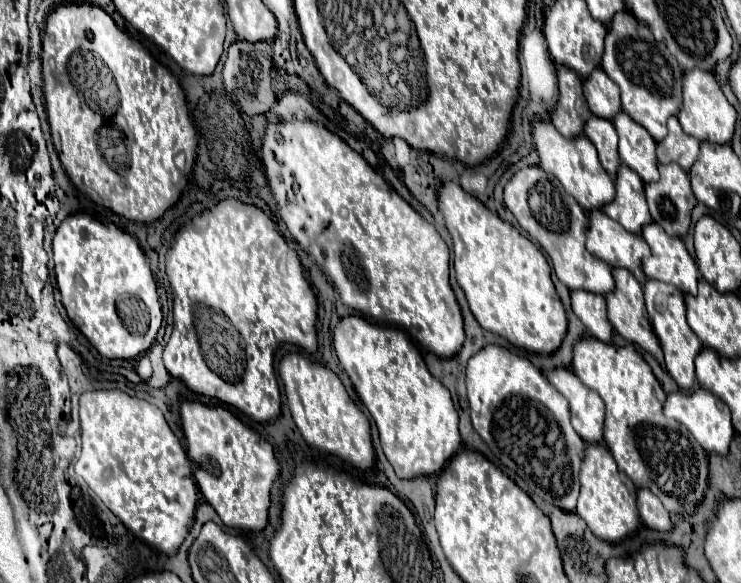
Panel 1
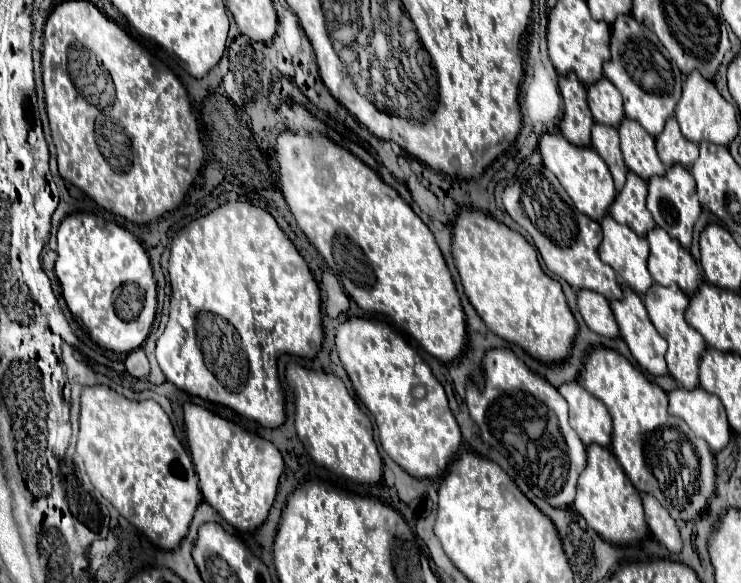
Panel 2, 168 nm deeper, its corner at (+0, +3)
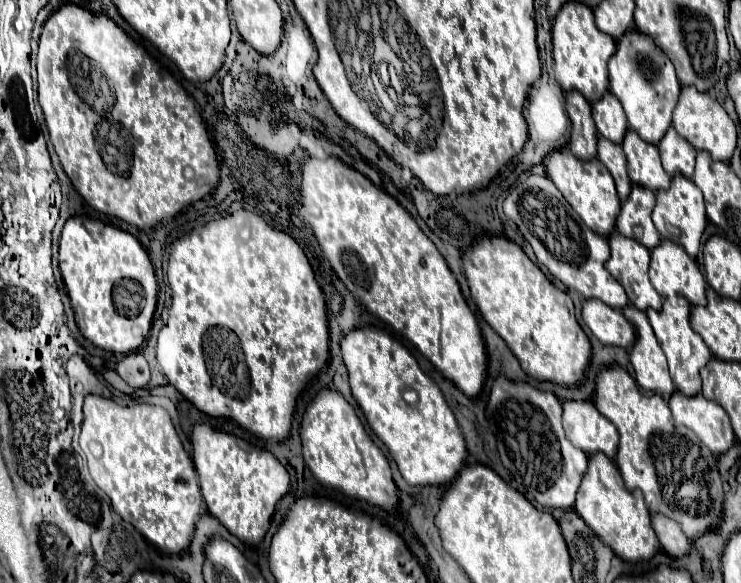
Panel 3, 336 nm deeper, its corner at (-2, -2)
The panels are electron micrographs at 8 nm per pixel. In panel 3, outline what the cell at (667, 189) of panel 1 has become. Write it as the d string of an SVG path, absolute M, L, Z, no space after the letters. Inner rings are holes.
M677 175L671 179L671 187L667 191L657 191L657 205L651 213L651 217L663 239L669 239L669 241L681 245L689 253L689 257L697 257L697 251L701 245L701 235L707 225L707 215L705 215L703 195L691 179Z

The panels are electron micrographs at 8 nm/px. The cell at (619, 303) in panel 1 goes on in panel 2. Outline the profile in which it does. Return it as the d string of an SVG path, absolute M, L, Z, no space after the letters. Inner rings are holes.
M621 286L621 288L623 288L623 298L611 300L611 310L613 310L613 316L619 324L623 340L627 342L633 358L637 360L637 364L641 368L645 368L653 376L667 374L667 364L665 364L665 358L663 358L663 354L667 350L667 342L659 336L659 332L655 332L655 326L651 324L651 320L647 316L647 310L645 310L641 296L637 292L631 292L631 288L627 288L627 286Z

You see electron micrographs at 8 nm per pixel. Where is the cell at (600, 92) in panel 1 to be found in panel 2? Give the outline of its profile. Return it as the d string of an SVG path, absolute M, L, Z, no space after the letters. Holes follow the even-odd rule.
M601 78L599 82L591 84L587 88L587 100L595 122L615 128L619 126L623 118L623 98L621 92L609 80Z

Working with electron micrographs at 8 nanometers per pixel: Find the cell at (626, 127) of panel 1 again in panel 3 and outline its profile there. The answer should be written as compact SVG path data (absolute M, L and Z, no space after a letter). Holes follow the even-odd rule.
M627 131L621 147L627 155L627 169L633 183L651 191L669 189L671 177L665 173L655 145L643 141L635 131Z

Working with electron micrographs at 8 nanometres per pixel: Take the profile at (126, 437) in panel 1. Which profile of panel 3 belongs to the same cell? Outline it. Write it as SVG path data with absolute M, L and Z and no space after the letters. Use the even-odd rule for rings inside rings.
M99 395L85 397L83 413L85 419L83 419L79 443L89 461L89 473L93 481L109 495L113 509L163 553L186 554L189 543L193 539L195 521L203 511L203 497L199 491L199 481L193 461L185 453L169 413L159 405L121 407L115 401Z

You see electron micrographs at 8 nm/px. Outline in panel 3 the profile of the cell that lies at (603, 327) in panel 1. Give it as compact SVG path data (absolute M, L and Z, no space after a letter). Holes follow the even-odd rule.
M599 299L583 301L583 321L591 329L591 333L605 345L627 349L635 341L635 329L629 319L619 309L611 309Z

